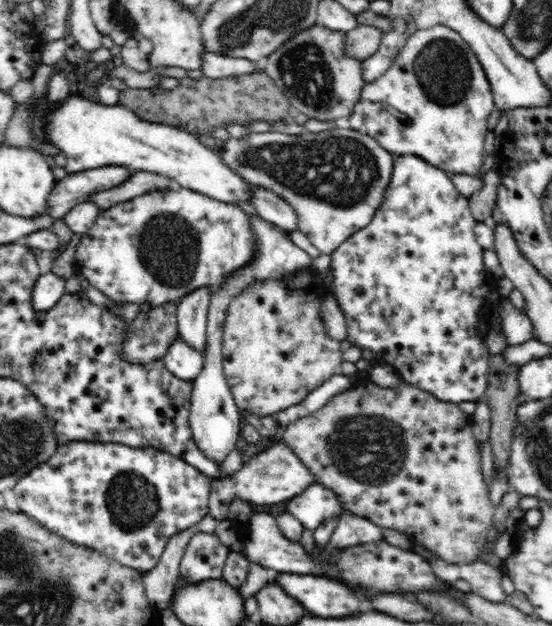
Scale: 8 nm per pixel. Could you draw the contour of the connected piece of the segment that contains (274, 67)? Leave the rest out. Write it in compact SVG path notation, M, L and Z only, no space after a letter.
M313 24L311 28L281 44L261 63L263 71L288 98L293 113L301 113L321 122L331 122L340 118L349 119L354 112L366 82L361 74L362 61L344 53L344 34L341 30Z

